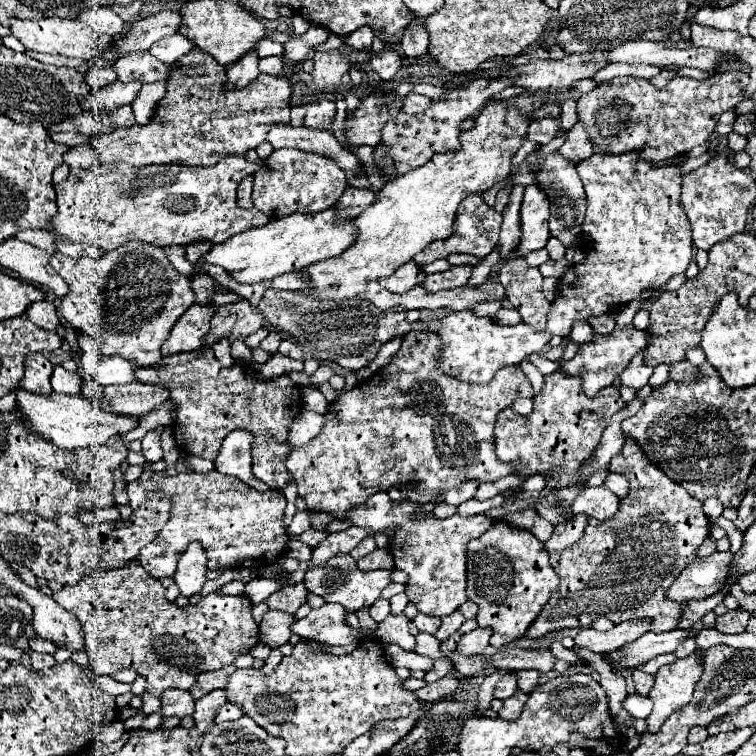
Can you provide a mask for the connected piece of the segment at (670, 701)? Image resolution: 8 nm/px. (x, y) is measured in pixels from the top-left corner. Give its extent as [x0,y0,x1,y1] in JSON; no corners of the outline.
[646,655,702,733]

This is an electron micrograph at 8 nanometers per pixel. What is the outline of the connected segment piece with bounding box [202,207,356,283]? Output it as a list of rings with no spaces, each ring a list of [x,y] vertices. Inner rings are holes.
[[[336,207],[316,213],[316,215],[288,215],[280,219],[272,219],[270,223],[244,231],[240,235],[230,237],[226,243],[214,245],[210,253],[202,257],[212,265],[220,265],[226,269],[230,277],[238,283],[258,283],[272,279],[282,273],[298,271],[322,259],[338,257],[356,241],[356,225],[354,219],[344,225],[336,225]]]

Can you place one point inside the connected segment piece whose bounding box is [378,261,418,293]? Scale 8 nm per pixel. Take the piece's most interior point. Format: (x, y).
(404, 279)

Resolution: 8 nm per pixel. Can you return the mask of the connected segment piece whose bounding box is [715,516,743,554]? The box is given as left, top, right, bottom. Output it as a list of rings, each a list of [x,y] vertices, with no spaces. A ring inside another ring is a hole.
[[[723,516],[717,518],[715,523],[725,530],[726,536],[730,541],[730,551],[733,554],[738,552],[743,543],[743,533],[734,527],[733,522]]]

